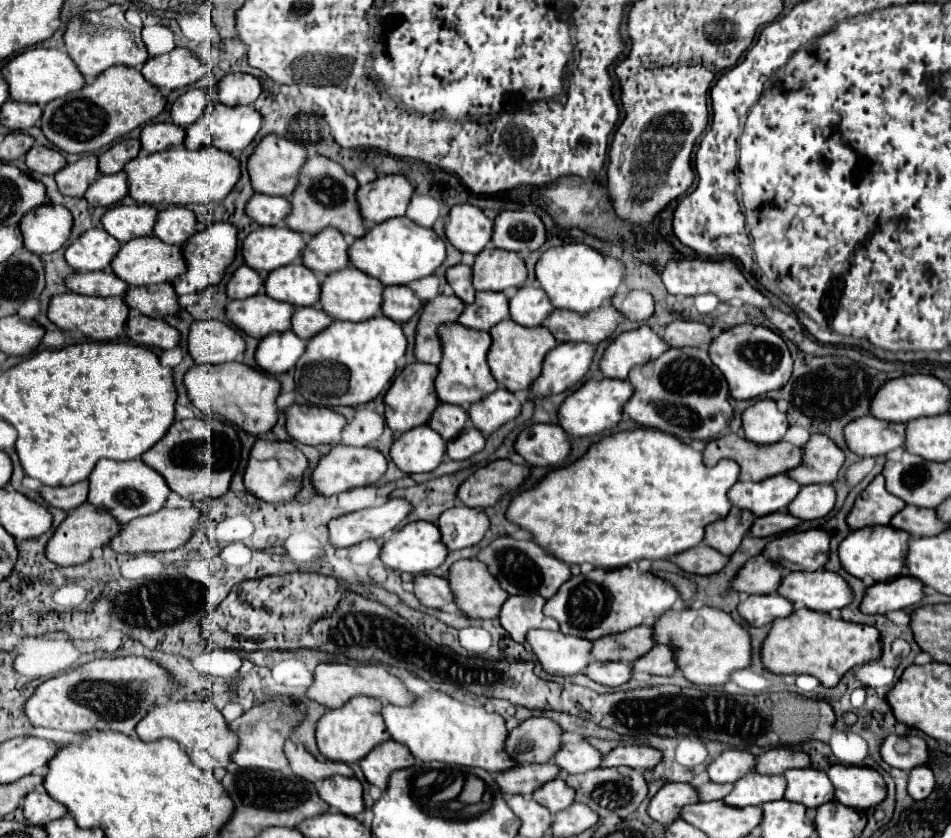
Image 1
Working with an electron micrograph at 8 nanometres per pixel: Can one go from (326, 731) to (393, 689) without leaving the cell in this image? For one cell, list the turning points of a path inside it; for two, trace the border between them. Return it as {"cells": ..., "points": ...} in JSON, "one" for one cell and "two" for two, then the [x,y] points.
{"cells":"two","points":[[326,709],[341,707],[343,704],[346,704],[346,701],[360,695],[377,699],[382,705]]}

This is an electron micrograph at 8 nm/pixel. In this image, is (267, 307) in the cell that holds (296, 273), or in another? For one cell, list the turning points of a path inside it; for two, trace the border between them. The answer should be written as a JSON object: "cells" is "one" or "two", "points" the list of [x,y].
{"cells":"two","points":[[264,292],[267,296],[298,307]]}

